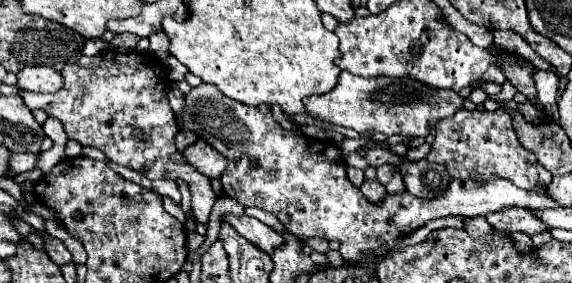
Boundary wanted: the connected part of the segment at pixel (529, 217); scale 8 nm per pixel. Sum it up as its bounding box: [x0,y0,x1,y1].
[486,208,550,236]

